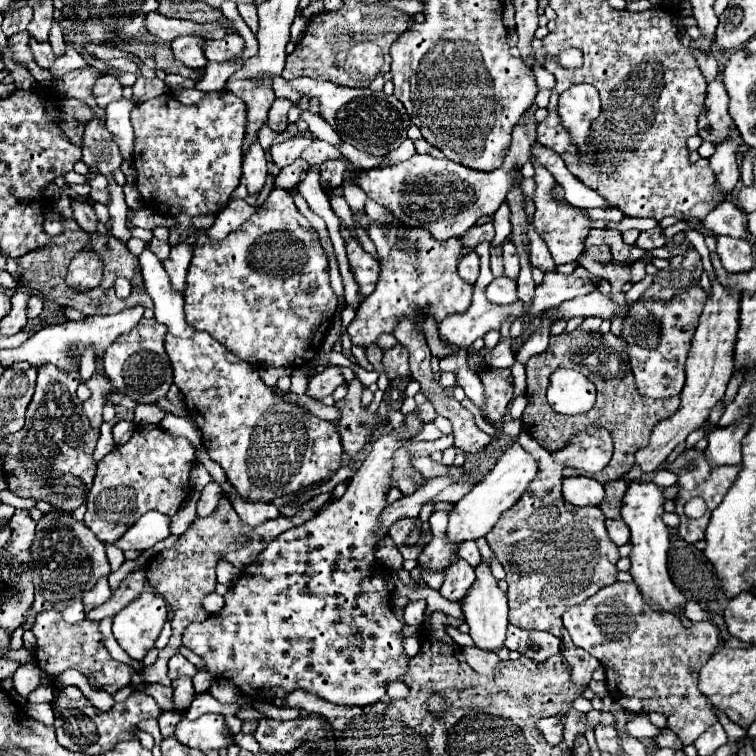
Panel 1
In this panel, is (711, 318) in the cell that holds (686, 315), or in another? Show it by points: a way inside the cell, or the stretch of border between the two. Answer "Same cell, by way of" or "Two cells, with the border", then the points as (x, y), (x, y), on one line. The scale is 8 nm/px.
Two cells, with the border (679, 395), (685, 385), (685, 366), (691, 349), (692, 337), (694, 337), (694, 333), (699, 325), (699, 320), (709, 295)

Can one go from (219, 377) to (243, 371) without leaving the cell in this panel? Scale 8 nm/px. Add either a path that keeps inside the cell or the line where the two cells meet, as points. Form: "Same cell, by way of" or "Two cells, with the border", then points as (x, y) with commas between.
Same cell, by way of (223, 382)

